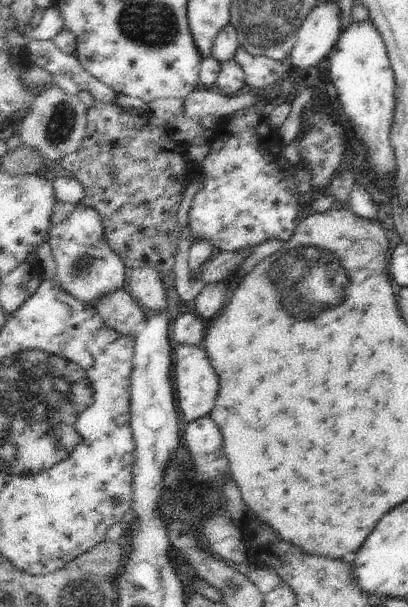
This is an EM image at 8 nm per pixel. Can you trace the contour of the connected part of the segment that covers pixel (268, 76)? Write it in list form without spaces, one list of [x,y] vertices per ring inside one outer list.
[[[240,47],[235,59],[244,67],[247,73],[247,84],[265,93],[276,90],[282,76],[290,67],[290,62],[277,61],[266,55],[255,55]]]

